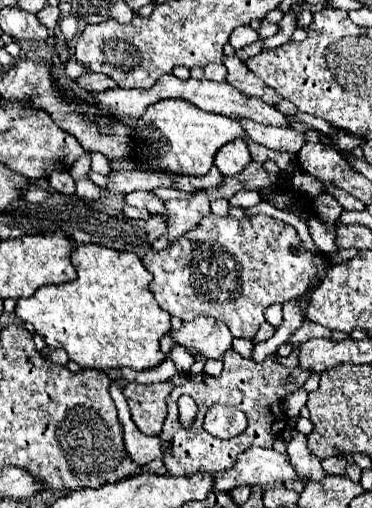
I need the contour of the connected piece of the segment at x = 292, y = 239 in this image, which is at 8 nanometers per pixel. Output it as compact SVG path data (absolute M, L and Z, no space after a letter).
M262 213L242 221L234 217L208 215L196 229L184 233L164 251L148 251L142 261L144 267L154 275L150 291L154 293L162 309L166 309L174 317L180 317L182 321L190 321L198 315L216 317L230 327L230 333L234 337L254 337L264 323L264 309L268 305L286 303L294 297L304 295L308 289L312 289L318 281L326 277L330 265L322 253L312 253L304 249L302 239L298 237L294 227Z

